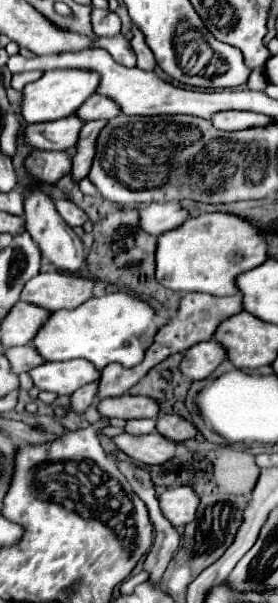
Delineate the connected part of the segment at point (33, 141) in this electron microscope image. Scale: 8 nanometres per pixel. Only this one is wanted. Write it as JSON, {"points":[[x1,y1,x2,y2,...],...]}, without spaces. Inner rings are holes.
{"points":[[75,115,49,123,33,123,23,129,23,141,33,149,63,151,75,145,81,125]]}

